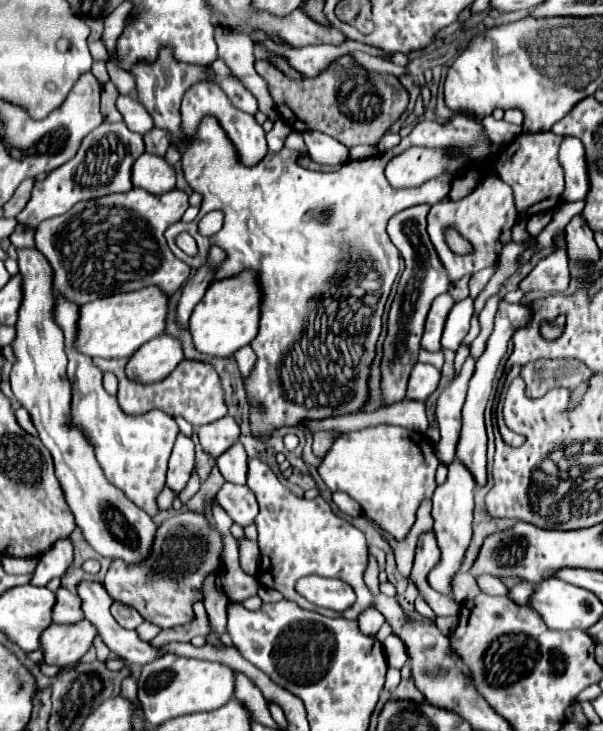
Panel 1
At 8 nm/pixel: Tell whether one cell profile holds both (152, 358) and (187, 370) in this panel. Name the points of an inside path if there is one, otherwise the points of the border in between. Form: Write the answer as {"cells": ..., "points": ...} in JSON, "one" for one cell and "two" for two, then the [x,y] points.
{"cells":"two","points":[[129,359],[126,365],[127,376],[131,380],[136,380],[143,384],[152,384],[167,379],[184,359]]}

